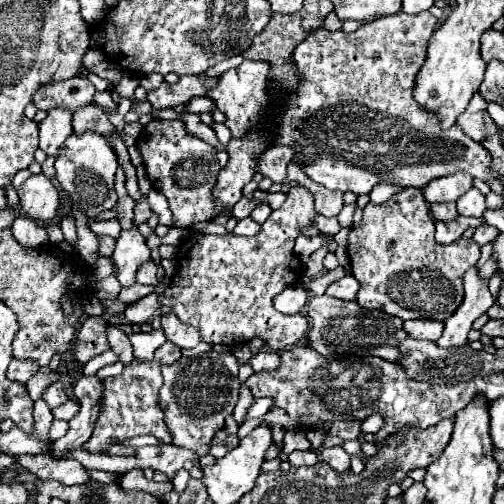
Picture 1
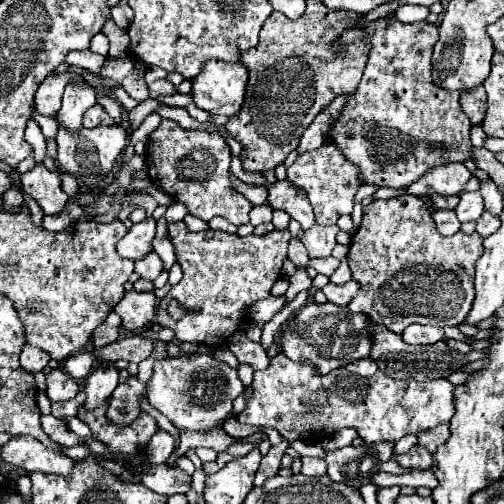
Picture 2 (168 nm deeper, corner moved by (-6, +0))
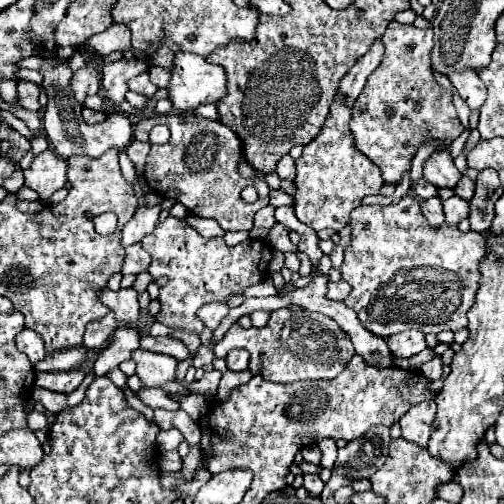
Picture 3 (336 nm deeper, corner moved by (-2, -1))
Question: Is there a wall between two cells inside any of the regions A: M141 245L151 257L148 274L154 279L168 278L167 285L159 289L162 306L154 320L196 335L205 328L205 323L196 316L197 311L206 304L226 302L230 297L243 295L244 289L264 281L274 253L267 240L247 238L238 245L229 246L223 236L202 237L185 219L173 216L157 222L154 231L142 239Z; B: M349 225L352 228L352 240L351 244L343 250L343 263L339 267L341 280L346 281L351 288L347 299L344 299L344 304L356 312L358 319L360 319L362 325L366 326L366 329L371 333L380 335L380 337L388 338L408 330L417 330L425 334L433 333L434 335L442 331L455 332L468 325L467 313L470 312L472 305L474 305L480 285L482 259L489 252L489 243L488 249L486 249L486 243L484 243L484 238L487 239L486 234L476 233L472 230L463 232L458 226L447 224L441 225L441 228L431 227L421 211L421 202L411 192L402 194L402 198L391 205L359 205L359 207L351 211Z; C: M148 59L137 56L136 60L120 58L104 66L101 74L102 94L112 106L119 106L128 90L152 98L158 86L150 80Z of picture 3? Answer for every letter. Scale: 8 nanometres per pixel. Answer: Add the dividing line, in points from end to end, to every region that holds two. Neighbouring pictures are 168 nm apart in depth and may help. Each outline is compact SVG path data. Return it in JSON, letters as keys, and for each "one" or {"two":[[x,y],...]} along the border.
{"A":"one","B":"one","C":{"two":[[147,72],[144,71],[130,78],[126,84],[129,89]]}}

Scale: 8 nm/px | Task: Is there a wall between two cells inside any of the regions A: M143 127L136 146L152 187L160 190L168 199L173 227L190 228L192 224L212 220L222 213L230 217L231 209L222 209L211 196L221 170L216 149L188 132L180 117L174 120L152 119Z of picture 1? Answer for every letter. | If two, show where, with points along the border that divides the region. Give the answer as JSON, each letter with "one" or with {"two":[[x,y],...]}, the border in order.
{"A":"one"}

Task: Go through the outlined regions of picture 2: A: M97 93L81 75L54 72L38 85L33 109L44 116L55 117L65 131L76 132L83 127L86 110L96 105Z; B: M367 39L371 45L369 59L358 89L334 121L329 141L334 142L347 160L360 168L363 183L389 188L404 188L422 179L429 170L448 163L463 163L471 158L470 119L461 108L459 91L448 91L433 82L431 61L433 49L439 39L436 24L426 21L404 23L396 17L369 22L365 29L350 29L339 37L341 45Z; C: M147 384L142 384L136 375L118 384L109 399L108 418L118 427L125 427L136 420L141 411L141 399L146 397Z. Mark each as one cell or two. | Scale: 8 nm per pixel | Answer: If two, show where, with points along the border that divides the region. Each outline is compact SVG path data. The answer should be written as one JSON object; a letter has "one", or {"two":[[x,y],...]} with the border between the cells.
{"A":{"two":[[84,81],[78,82],[73,80],[65,86],[60,106],[55,116]]},"B":"one","C":"one"}

